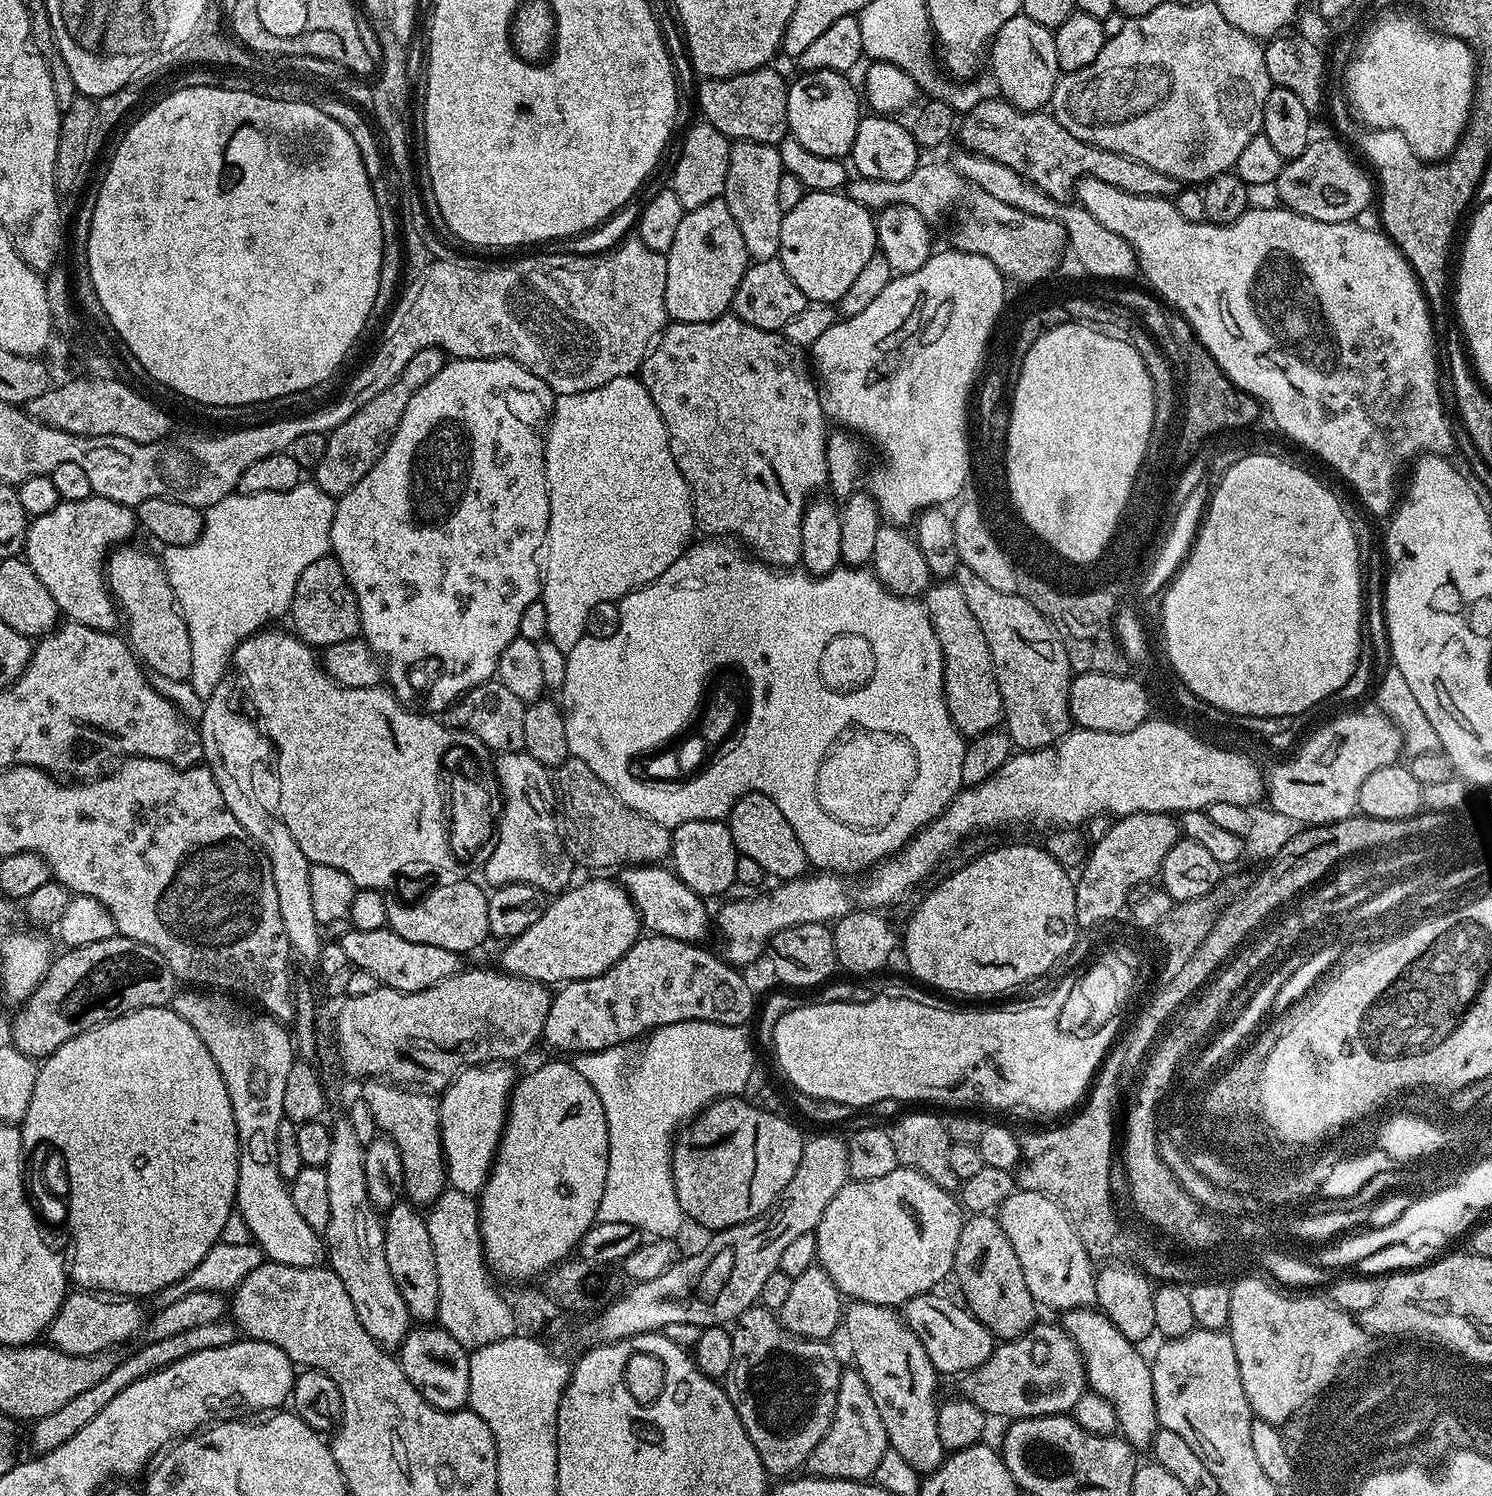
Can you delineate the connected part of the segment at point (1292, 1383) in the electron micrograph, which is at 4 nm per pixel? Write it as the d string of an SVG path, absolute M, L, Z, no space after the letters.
M1248 1278L1237 1279L1231 1285L1227 1331L1234 1342L1252 1415L1272 1424L1284 1420L1302 1405L1304 1396L1325 1384L1332 1368L1340 1364L1340 1356L1360 1342L1349 1323L1352 1313L1336 1308L1323 1295L1289 1294L1264 1278L1244 1279Z

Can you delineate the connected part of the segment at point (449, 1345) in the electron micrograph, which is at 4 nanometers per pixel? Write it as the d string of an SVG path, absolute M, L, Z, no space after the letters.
M439 1326L413 1327L398 1349L398 1359L406 1378L419 1390L422 1398L426 1398L426 1402L430 1402L435 1408L441 1408L443 1412L455 1412L467 1405L470 1390L469 1355L468 1350L460 1346L444 1328Z

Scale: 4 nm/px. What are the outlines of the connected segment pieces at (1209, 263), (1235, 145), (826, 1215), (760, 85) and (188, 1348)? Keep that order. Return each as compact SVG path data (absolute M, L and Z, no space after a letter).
M1093 176L1084 177L1077 184L1074 196L1079 207L1098 218L1098 222L1102 222L1106 230L1128 241L1129 246L1136 252L1139 275L1142 274L1148 279L1147 287L1165 305L1173 304L1188 319L1189 326L1196 331L1195 339L1216 359L1220 369L1239 388L1260 401L1288 440L1290 438L1294 443L1309 448L1314 455L1321 456L1342 479L1349 480L1353 490L1360 495L1359 503L1364 503L1374 515L1387 517L1393 511L1398 500L1396 483L1400 480L1400 471L1403 470L1404 464L1411 465L1421 454L1444 454L1449 451L1448 447L1453 447L1450 416L1444 412L1442 402L1439 401L1436 340L1432 337L1434 317L1428 311L1428 299L1420 289L1408 259L1396 249L1396 243L1384 235L1383 231L1376 229L1375 232L1372 228L1363 228L1360 222L1318 222L1283 206L1252 206L1242 214L1242 218L1229 224L1191 224L1186 222L1186 218L1182 218L1182 214L1178 214L1171 199L1123 192L1118 190L1118 186L1110 186L1110 182L1102 182Z
M1165 2L1162 6L1150 10L1150 14L1125 19L1121 32L1105 39L1102 54L1098 54L1098 58L1094 58L1090 66L1082 66L1082 70L1063 73L1056 82L1050 112L1063 128L1070 130L1070 134L1074 134L1074 138L1082 142L1117 152L1119 156L1128 156L1131 160L1142 162L1153 168L1155 172L1166 174L1185 185L1200 186L1213 180L1218 174L1233 171L1238 162L1238 154L1242 154L1242 149L1249 144L1250 138L1261 135L1262 110L1266 106L1266 98L1273 86L1270 74L1266 74L1266 58L1261 41L1242 34L1238 26L1230 26L1230 22L1222 18L1222 10L1218 10L1215 2L1208 4Z
M897 1166L882 1178L852 1180L844 1184L838 1194L834 1194L816 1227L816 1259L819 1267L830 1274L841 1297L852 1302L903 1306L910 1298L933 1291L940 1286L936 1284L953 1275L958 1238L962 1234L965 1219L965 1209L953 1193L938 1186L921 1172Z
M765 66L758 70L750 70L746 74L738 74L737 76L727 76L726 78L718 78L717 80L710 80L707 78L701 79L700 83L700 112L707 123L714 125L718 131L724 136L728 137L729 141L735 142L737 140L749 140L750 142L762 142L763 144L779 145L782 137L789 135L788 131L788 86L789 81L783 80L778 73L775 72L775 67Z
M225 1318L210 1322L206 1326L194 1326L194 1330L182 1330L182 1334L174 1334L171 1338L147 1341L143 1345L145 1348L140 1348L133 1356L117 1362L114 1370L110 1370L110 1374L106 1374L106 1378L102 1378L102 1382L98 1382L98 1386L90 1386L90 1390L86 1390L83 1394L78 1394L78 1398L66 1402L66 1406L62 1406L62 1410L54 1410L54 1414L46 1414L41 1420L35 1421L31 1425L32 1444L37 1448L35 1451L43 1454L62 1446L74 1433L82 1430L82 1426L86 1426L86 1422L90 1422L90 1418L94 1418L94 1414L98 1414L102 1410L102 1406L106 1406L106 1402L110 1402L110 1398L118 1398L118 1394L122 1394L122 1390L126 1390L126 1386L134 1386L134 1382L155 1372L161 1372L166 1366L170 1366L190 1354L198 1354L198 1350L214 1350L218 1346L233 1344L237 1338L236 1325L232 1323L231 1319Z

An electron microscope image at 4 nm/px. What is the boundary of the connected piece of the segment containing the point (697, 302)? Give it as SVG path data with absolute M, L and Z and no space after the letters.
M724 199L711 200L706 206L689 208L674 234L674 246L666 253L666 310L669 321L677 324L710 322L732 307L738 282L749 266L746 242L734 214Z

